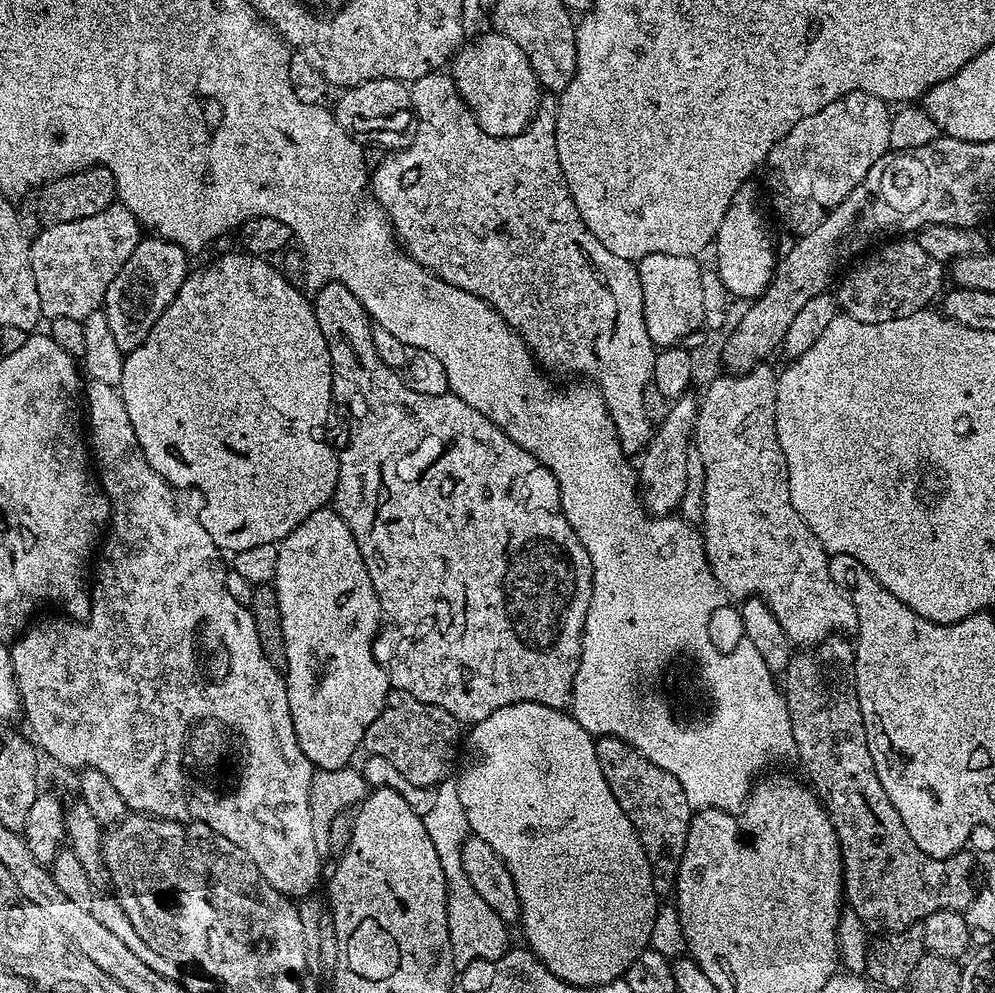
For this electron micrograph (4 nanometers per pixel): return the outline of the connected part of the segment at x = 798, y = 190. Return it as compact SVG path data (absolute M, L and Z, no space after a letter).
M851 92L818 110L818 114L802 118L802 122L798 122L794 130L778 141L774 150L770 150L766 161L768 192L772 195L770 208L774 216L776 211L777 218L790 231L796 232L797 237L814 230L814 226L818 226L818 222L822 222L822 218L826 218L826 214L830 214L830 210L834 210L834 206L838 206L838 202L842 202L842 198L846 198L846 194L850 194L850 190L854 190L854 186L858 186L858 182L870 174L870 166L874 166L878 158L890 151L893 113L888 112L888 108L889 105L874 94Z

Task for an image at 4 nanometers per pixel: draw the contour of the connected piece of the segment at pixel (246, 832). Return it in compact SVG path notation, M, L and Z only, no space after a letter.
M93 380L87 381L86 432L90 437L90 456L94 461L95 475L101 489L108 495L108 505L112 508L110 531L94 564L94 579L90 584L92 609L88 619L83 623L67 618L33 623L11 645L22 716L23 719L28 719L28 724L32 727L31 739L43 755L45 752L50 759L57 760L68 768L100 770L110 786L118 790L124 805L133 813L210 826L210 830L222 834L222 838L230 838L230 842L234 842L238 850L250 857L254 866L258 866L262 878L266 878L266 882L270 882L274 890L289 898L307 897L311 893L308 891L320 880L321 845L314 838L308 793L314 769L306 754L302 754L302 746L298 746L298 738L294 734L285 677L281 669L270 666L266 654L262 654L262 642L258 642L258 630L254 630L251 611L238 603L230 590L226 590L225 557L210 538L210 534L206 534L199 515L192 513L191 516L186 509L179 508L176 505L177 489L166 483L153 470L150 462L146 462L146 454L142 454L142 446L138 446L138 438L130 426L130 416L126 414L119 388L111 388Z

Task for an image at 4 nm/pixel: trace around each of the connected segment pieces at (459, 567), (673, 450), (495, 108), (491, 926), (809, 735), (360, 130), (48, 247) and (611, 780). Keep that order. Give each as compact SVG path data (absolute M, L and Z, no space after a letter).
M328 280L321 284L324 285L321 286L316 300L314 296L314 307L316 309L316 317L318 318L318 326L322 330L322 338L326 338L328 349L330 350L332 395L337 401L360 400L361 406L364 407L364 417L361 418L360 425L356 428L356 433L349 438L348 445L344 449L341 447L338 452L340 469L338 470L334 507L337 514L342 518L342 522L346 522L346 526L350 526L350 534L354 534L354 542L358 542L358 550L362 554L362 562L366 562L366 570L370 574L370 582L374 582L374 590L380 603L381 613L391 613L391 618L395 619L395 624L398 625L398 630L403 635L403 640L400 644L402 655L398 657L398 662L395 663L390 675L391 687L397 692L414 694L414 698L418 698L418 702L430 702L434 706L442 706L442 710L454 714L456 720L468 726L476 724L482 718L490 718L490 714L494 714L494 710L498 710L502 706L514 706L518 702L538 702L542 706L550 706L551 708L559 708L561 710L567 709L572 703L574 674L578 674L578 666L580 665L586 610L590 610L590 598L592 597L592 563L590 562L588 548L582 546L578 534L574 534L570 522L565 518L564 512L560 509L560 487L554 478L554 474L544 464L540 463L539 460L535 458L529 459L522 450L522 446L518 446L511 440L504 433L504 429L498 427L494 422L490 422L490 418L478 414L478 410L474 410L474 406L466 406L466 402L462 402L462 398L451 394L431 396L430 394L422 394L418 390L410 390L410 386L406 386L402 382L402 378L398 378L398 374L394 374L394 370L390 370L390 366L386 366L386 362L382 362L382 358L378 358L378 350L374 350L374 338L372 337L373 321L370 319L369 314L365 312L362 302L358 302L358 298L354 298L354 294L350 294L350 290L346 290L345 285L339 284L336 280Z
M692 394L671 401L670 414L655 429L638 460L638 488L645 508L654 516L671 516L681 507L688 490L688 450L693 447L700 405Z
M488 30L488 33L469 39L456 53L450 64L450 75L455 82L464 104L475 115L479 128L491 137L514 137L525 131L529 122L539 111L538 102L542 97L542 89L537 82L533 67L530 66L526 54L510 38L501 32Z
M449 778L443 780L441 784L436 785L436 797L434 798L434 806L430 809L430 814L424 817L424 825L426 826L426 834L430 834L430 842L434 842L434 850L438 854L438 862L442 862L442 874L446 874L446 886L448 887L448 929L450 930L450 946L452 947L452 962L457 969L468 968L475 960L489 960L495 962L508 951L510 941L508 941L509 925L502 922L502 918L498 918L498 914L494 914L494 910L490 910L490 906L486 906L486 902L482 902L482 897L474 891L474 886L470 886L470 878L466 878L466 870L462 870L462 846L468 840L470 829L468 827L468 819L466 818L466 810L462 810L462 798L458 798L458 786L455 779Z
M840 634L827 636L821 644L805 647L788 659L788 668L782 677L782 691L790 710L792 733L796 743L796 756L798 760L804 763L804 768L808 771L809 776L807 776L807 779L810 781L816 795L820 797L820 803L824 805L828 816L832 820L836 837L840 839L840 859L844 861L844 899L847 907L864 923L864 927L868 929L869 933L887 934L889 932L901 932L907 928L919 925L926 917L938 910L949 908L955 912L963 912L968 907L968 903L972 901L974 895L974 887L972 888L972 860L970 857L964 856L965 854L960 854L955 858L947 860L939 860L922 851L918 846L918 842L914 842L914 838L910 838L910 830L906 830L906 826L902 822L902 814L898 814L898 810L894 810L894 802L890 802L890 794L886 794L886 790L882 790L882 782L878 778L878 770L874 766L874 758L870 754L862 710L858 706L855 674L856 649L853 641Z
M367 80L353 88L345 88L334 103L336 121L342 130L352 133L361 144L377 144L385 150L399 150L414 142L416 107L412 105L409 85L403 80Z
M119 202L106 206L106 210L101 210L99 214L90 214L90 218L78 218L78 222L44 226L28 245L30 270L34 270L34 286L38 286L41 313L48 318L57 316L84 321L90 314L101 311L110 282L114 282L118 270L122 270L126 258L134 254L141 239L142 226L134 214L130 214L130 210L126 210L126 206Z
M615 736L599 737L596 753L602 774L614 798L618 798L618 806L626 810L626 818L630 818L646 850L657 897L671 897L676 891L680 859L686 850L686 838L694 815L686 790L682 790L682 782L678 782L674 774L666 774L662 766L654 766L654 762L650 762L638 749Z

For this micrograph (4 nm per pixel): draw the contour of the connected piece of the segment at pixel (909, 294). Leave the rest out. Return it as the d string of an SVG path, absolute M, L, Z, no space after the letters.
M892 238L873 247L847 271L839 277L838 287L834 292L839 307L843 315L871 324L894 322L894 318L906 318L915 312L925 311L931 305L928 303L936 295L941 295L940 287L944 280L946 284L945 265L930 258L930 254L926 254L926 250L922 250L922 246L918 246L912 238Z

